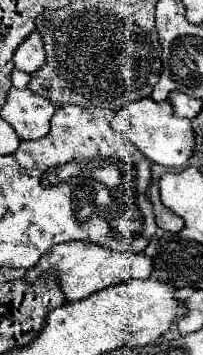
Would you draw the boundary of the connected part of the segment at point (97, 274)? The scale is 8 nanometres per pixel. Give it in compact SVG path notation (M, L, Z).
M68 241L68 243L60 243L56 247L52 247L40 261L36 267L28 269L26 279L28 283L36 281L36 277L40 277L44 271L48 269L56 269L58 271L58 279L60 279L60 287L66 295L68 301L80 301L96 291L102 291L110 285L116 285L120 281L128 281L128 279L148 279L152 275L152 257L146 257L144 253L138 255L126 255L120 251L112 251L112 249L104 249L102 245L92 245L88 241Z

